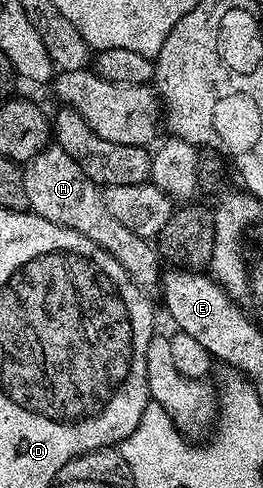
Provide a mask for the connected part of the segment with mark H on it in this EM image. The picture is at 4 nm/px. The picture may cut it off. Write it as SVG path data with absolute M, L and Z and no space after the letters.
M49 145L43 151L39 151L29 163L23 164L22 170L26 181L26 197L32 214L42 217L46 221L54 221L54 225L69 227L90 237L90 241L94 241L94 245L106 249L113 255L118 261L118 265L122 265L122 269L126 269L129 277L140 287L153 289L152 287L161 286L162 260L157 248L149 240L138 237L138 233L134 233L134 229L128 229L126 225L122 225L122 221L118 221L118 217L114 217L114 213L110 213L110 209L106 209L101 188L90 177L86 177L86 173L82 173L82 169L78 165L78 161L74 161L74 157L67 155L61 147Z

